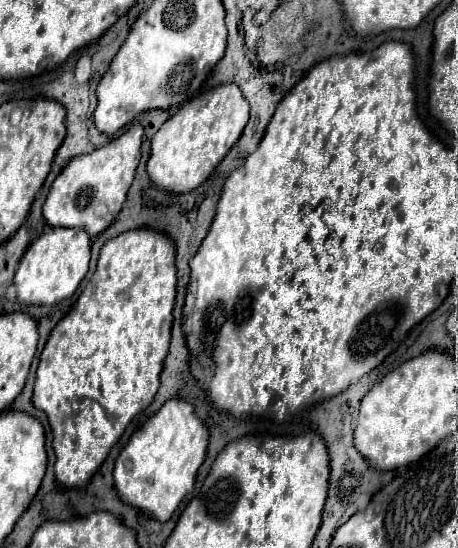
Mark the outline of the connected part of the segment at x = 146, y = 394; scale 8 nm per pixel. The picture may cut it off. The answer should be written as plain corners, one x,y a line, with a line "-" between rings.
153,226
123,232
101,248
91,282
77,298
73,310
51,330
35,374
33,404
47,414
53,428
53,448
57,454
55,478
59,484
67,488
87,486
127,424
153,402
169,352
175,284
175,244
171,236

